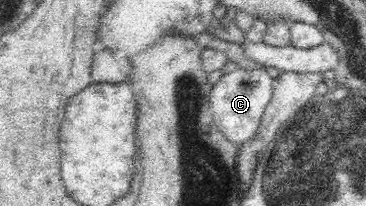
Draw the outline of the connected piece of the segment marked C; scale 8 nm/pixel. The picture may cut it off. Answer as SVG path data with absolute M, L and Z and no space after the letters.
M235 67L225 73L219 82L212 86L210 94L210 110L215 120L215 126L237 148L245 141L251 140L259 123L261 123L265 107L272 97L272 78L263 67L245 69Z

